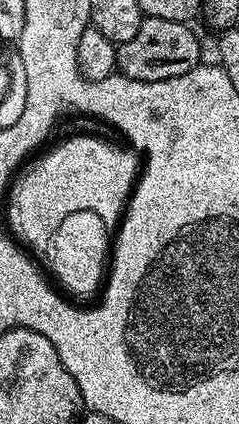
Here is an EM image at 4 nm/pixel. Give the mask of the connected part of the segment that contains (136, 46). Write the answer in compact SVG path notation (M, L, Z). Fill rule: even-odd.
M143 17L140 32L118 46L117 73L134 82L155 82L184 76L184 72L196 68L203 61L202 46L190 28L185 22Z

